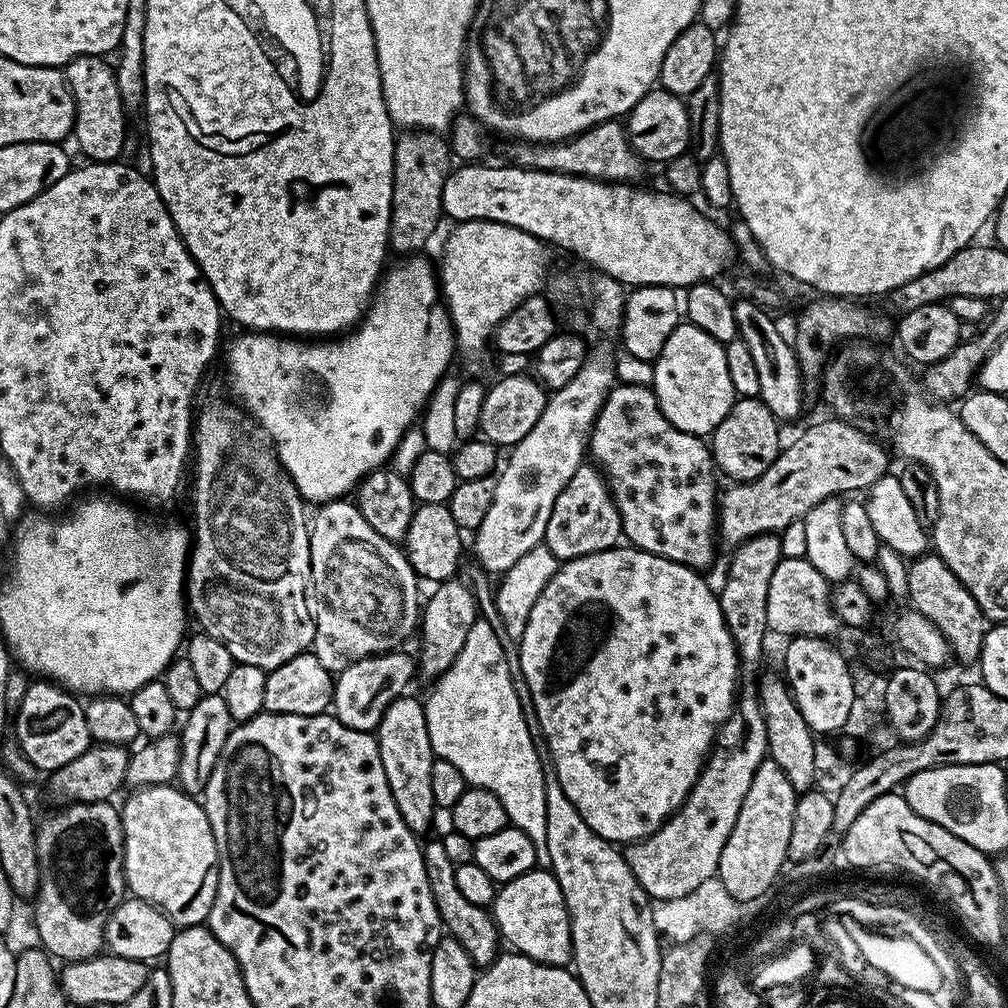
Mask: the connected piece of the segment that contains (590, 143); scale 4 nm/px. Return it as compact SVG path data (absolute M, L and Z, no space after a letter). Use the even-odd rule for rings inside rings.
M620 120L595 124L580 136L553 143L551 146L516 146L511 163L517 168L533 168L543 172L557 172L571 176L589 176L592 180L636 182L646 168L645 161L628 145L628 133Z

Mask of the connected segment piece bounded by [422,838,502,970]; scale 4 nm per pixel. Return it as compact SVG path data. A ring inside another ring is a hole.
M441 839L427 842L422 848L424 854L423 866L426 868L426 876L430 882L431 894L438 906L440 923L446 929L447 935L452 936L458 942L462 942L462 948L476 964L477 969L483 970L496 961L498 953L502 948L502 937L496 929L496 921L492 919L488 908L474 906L458 889L455 881L454 870L456 865L447 857L446 848Z

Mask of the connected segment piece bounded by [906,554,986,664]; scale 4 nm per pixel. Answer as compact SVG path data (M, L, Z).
M935 554L917 556L907 565L909 578L909 594L907 603L918 614L930 618L934 626L946 638L951 655L956 656L962 663L968 664L979 661L982 642L986 631L986 621L978 602L974 602L974 594L958 582L954 570L942 562Z

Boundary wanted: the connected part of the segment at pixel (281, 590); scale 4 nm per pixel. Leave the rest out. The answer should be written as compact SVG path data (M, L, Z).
M216 400L204 409L199 409L194 420L194 464L196 460L196 477L192 480L192 512L196 515L196 532L194 528L194 547L190 552L190 561L186 569L186 604L196 615L199 631L205 632L210 638L218 638L226 650L236 660L237 664L260 667L265 673L273 672L282 662L290 662L298 654L309 651L315 642L315 618L310 607L310 578L311 558L309 536L309 517L304 517L305 501L300 499L300 491L289 479L275 451L263 439L255 440L252 437L254 424L246 418L235 403L227 404L224 400Z

